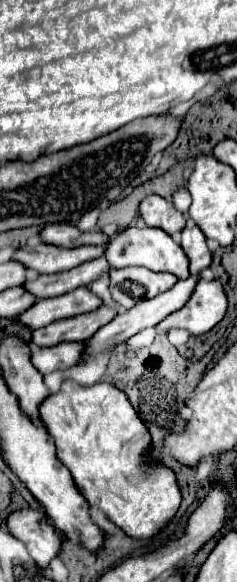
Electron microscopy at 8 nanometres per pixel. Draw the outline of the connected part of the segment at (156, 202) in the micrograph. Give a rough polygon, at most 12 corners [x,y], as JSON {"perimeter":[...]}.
{"perimeter":[[157,194],[139,204],[147,226],[171,238],[185,228],[185,216]]}

